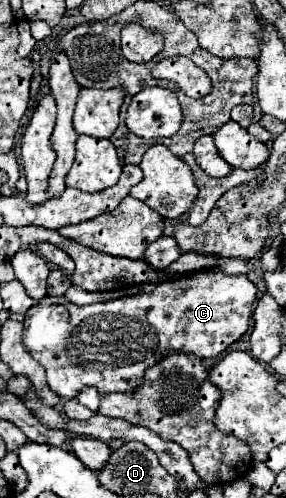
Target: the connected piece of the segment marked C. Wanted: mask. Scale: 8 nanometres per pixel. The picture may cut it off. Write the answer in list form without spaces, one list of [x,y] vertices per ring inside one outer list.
[[[208,268],[194,272],[194,276],[156,284],[152,292],[140,292],[104,304],[34,304],[22,322],[24,346],[46,368],[48,386],[64,398],[74,398],[88,384],[96,386],[100,394],[128,392],[144,378],[144,368],[156,364],[170,352],[192,352],[198,358],[214,358],[224,352],[248,330],[256,292],[258,288],[246,274],[230,276],[218,268]]]

